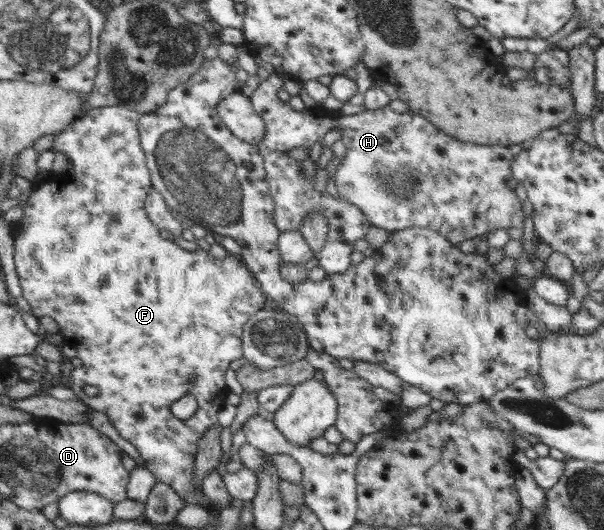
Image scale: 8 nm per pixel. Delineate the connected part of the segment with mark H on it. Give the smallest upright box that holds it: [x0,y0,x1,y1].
[248,73,524,245]

